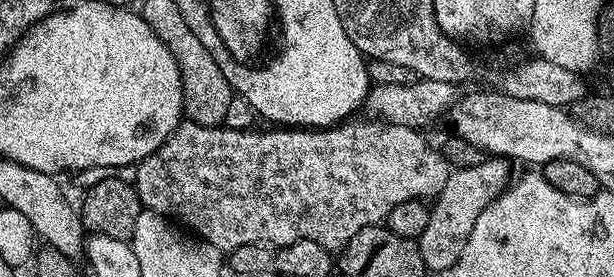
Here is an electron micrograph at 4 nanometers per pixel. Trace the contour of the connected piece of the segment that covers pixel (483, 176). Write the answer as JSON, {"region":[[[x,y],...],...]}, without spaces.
{"region":[[[486,157],[483,160],[483,163],[474,163],[459,171],[458,168],[451,170],[444,189],[437,192],[433,200],[427,224],[416,240],[417,245],[428,245],[436,237],[436,233],[440,233],[440,239],[450,239],[458,233],[465,233],[467,236],[476,223],[476,217],[480,217],[480,213],[484,213],[484,209],[488,209],[488,205],[492,205],[492,201],[496,201],[496,197],[506,190],[512,179],[511,164],[501,157]]]}

